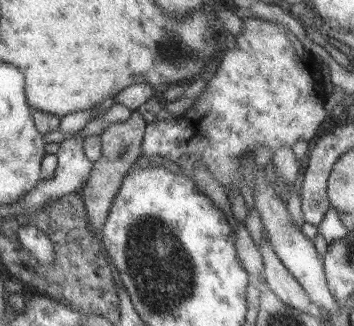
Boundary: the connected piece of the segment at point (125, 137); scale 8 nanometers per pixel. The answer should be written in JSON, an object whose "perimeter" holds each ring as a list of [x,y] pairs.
{"perimeter":[[[138,110],[132,111],[127,121],[110,123],[101,137],[101,158],[94,162],[89,173],[89,180],[79,190],[84,199],[84,207],[88,216],[88,222],[94,232],[100,232],[107,220],[110,208],[115,195],[120,191],[122,180],[129,170],[132,170],[134,163],[142,155],[141,144],[147,126],[147,122]]]}

